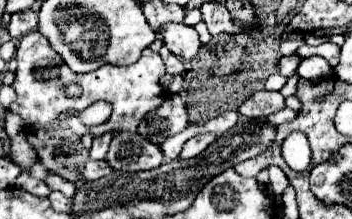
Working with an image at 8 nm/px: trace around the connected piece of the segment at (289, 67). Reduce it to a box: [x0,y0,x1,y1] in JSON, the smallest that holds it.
[279,54,301,78]

